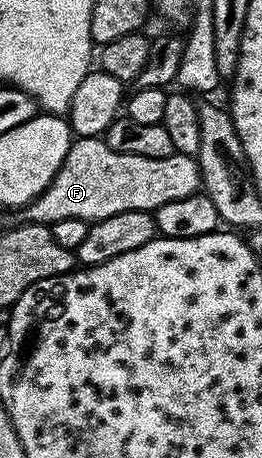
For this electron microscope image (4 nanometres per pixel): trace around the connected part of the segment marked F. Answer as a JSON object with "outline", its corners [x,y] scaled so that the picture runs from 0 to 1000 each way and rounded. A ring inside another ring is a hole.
{"outline":[[[389,299],[302,301],[275,308],[263,332],[240,352],[240,365],[202,384],[187,404],[95,452],[95,476],[107,485],[191,489],[218,480],[305,476],[336,489],[378,485],[416,472],[447,472],[496,459],[603,459],[615,445],[645,437],[691,437],[763,413],[760,358],[740,343],[660,334],[637,345],[573,345],[569,341],[492,341],[431,332]]]}

